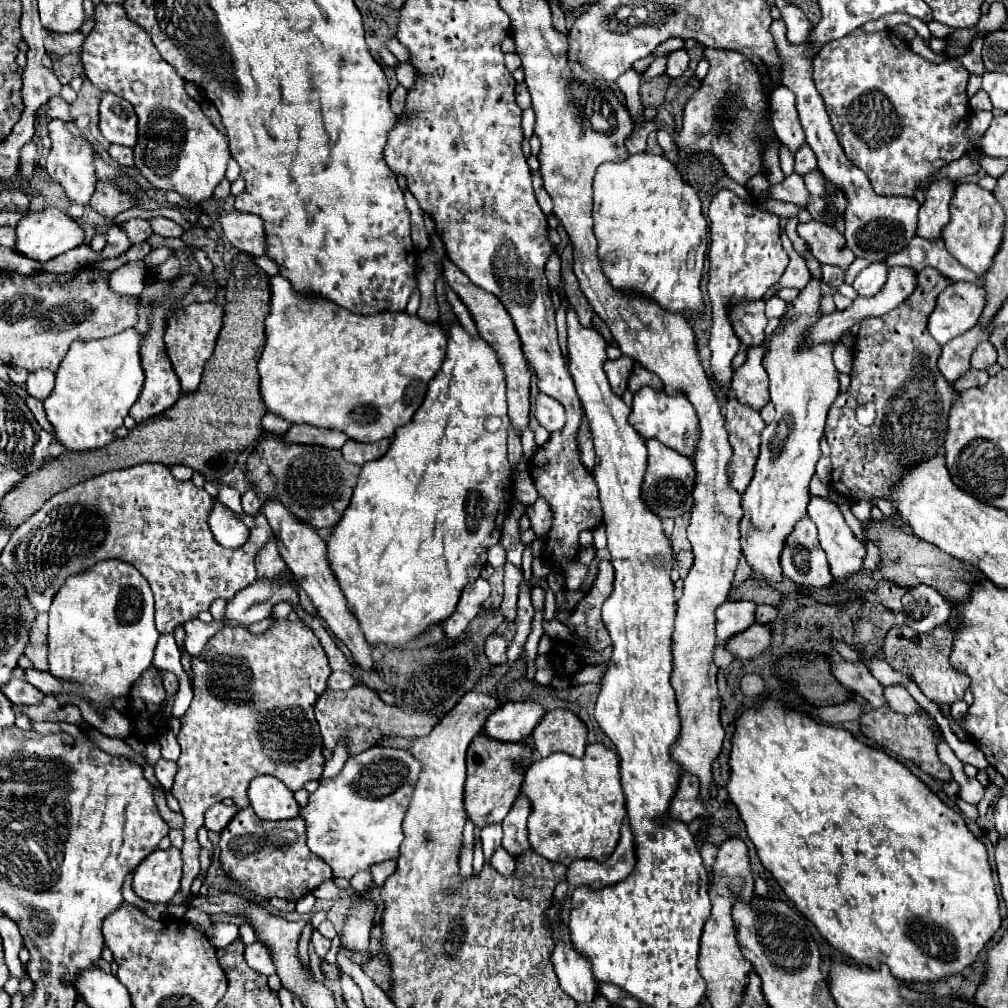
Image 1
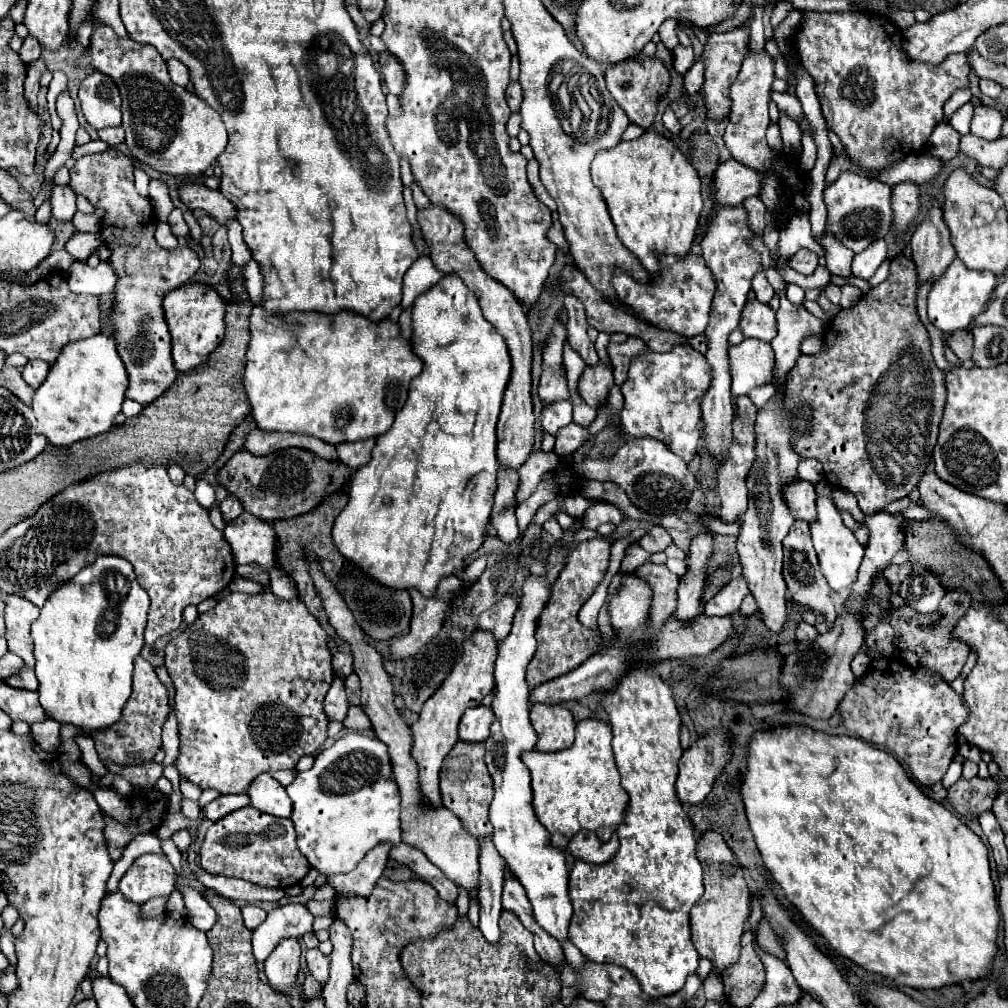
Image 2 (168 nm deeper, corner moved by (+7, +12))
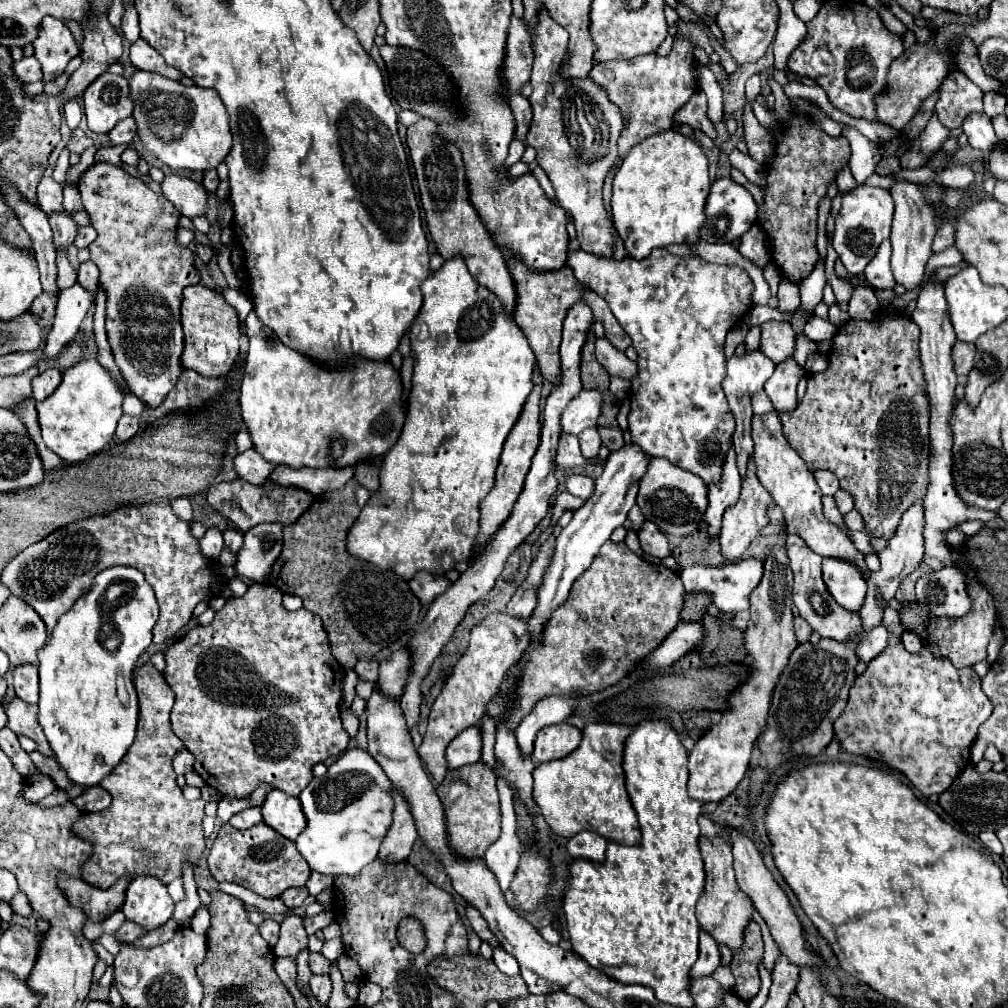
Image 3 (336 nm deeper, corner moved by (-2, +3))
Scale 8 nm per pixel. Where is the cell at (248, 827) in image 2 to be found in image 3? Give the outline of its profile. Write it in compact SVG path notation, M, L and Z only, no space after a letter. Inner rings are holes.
M224 823L210 849L208 865L218 883L232 881L268 899L280 897L290 887L304 887L310 877L310 867L296 845L286 837L280 837L268 825L256 825L248 831L240 831L230 823Z

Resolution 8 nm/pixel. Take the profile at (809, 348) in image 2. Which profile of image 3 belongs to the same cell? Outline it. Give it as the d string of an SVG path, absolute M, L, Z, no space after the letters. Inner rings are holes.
M798 335L798 343L796 343L796 353L794 353L794 361L804 367L806 359L810 353L816 353L816 343L810 341L806 335Z

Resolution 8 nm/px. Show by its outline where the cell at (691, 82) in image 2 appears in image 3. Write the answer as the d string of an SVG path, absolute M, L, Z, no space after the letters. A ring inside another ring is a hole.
M698 91L698 93L694 93L690 97L690 101L682 109L678 109L674 113L674 123L678 123L678 125L682 125L682 123L690 125L692 129L700 129L710 139L716 139L718 133L716 133L712 121L706 117L706 107L708 107L706 95L702 91Z

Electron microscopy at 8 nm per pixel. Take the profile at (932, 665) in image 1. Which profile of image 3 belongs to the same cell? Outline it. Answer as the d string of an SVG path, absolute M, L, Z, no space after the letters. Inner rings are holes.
M972 579L968 593L972 597L972 609L964 617L932 617L928 621L928 645L934 647L936 657L946 657L956 667L972 667L978 661L986 659L986 647L996 623L996 607L988 587L978 579Z

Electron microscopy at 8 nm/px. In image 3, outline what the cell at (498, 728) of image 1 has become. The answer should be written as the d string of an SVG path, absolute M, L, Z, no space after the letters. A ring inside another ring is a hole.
M478 727L464 729L446 747L448 769L458 769L462 765L476 763L476 761L480 761L480 755L482 755L482 735L480 735Z

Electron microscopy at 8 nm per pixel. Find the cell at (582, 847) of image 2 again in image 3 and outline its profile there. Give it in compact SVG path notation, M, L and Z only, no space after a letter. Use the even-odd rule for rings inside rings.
M580 831L568 839L566 849L572 857L582 857L590 861L604 861L608 841L592 831Z

